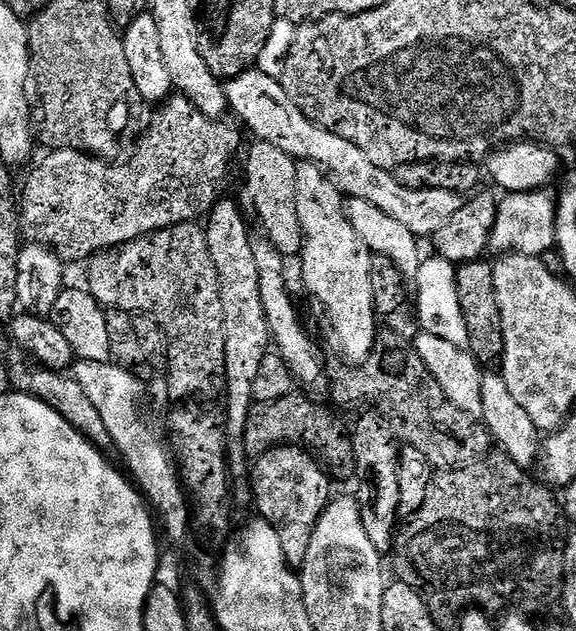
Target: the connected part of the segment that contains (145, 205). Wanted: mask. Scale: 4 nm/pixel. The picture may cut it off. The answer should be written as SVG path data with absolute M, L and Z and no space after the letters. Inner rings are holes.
M180 94L172 95L160 108L163 109L152 118L151 124L149 120L146 125L146 135L138 141L139 149L128 164L111 164L115 162L64 147L52 151L55 153L48 160L41 161L39 168L28 174L27 185L21 188L22 235L28 241L50 248L64 262L87 262L97 252L114 250L139 236L182 224L185 218L190 217L187 216L190 212L202 213L203 192L211 196L222 186L231 168L231 159L239 152L240 129L226 124L226 119L207 117ZM187 179L191 179L195 187L191 197L182 192Z

